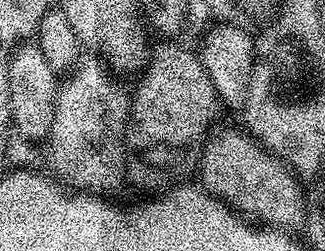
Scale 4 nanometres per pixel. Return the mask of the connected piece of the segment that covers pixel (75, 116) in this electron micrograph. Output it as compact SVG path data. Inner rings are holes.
M96 54L78 58L75 66L68 72L69 80L62 82L57 89L57 100L53 106L53 120L49 130L47 146L49 146L49 159L57 170L56 178L66 188L77 193L92 193L109 197L112 191L121 187L125 179L125 132L131 106L130 96L112 79L110 68Z

